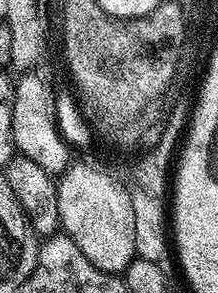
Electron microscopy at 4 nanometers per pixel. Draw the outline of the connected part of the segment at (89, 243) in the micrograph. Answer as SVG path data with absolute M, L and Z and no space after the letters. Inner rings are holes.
M74 164L58 177L57 210L62 231L81 246L81 254L93 262L93 266L106 272L126 273L131 261L136 259L126 242L131 239L131 208L128 198L120 187L112 184L99 172L88 171L88 168L77 168ZM119 241L115 244L113 242ZM101 243L108 244L101 254Z

